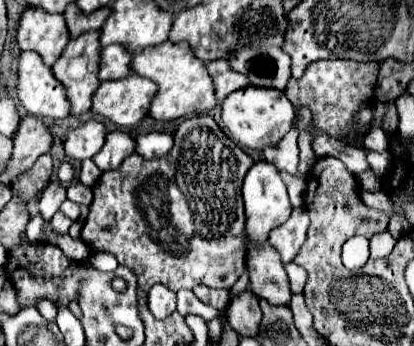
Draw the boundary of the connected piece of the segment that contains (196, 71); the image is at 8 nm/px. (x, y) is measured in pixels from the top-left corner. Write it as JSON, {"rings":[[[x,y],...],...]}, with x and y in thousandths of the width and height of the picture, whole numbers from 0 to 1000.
{"rings":[[[389,124],[389,136],[365,136],[360,147],[341,147],[316,171],[316,205],[336,223],[365,228],[379,240],[379,275],[365,292],[360,338],[379,350],[418,350],[432,338],[500,327],[519,309],[524,286],[514,275],[514,234],[495,205],[495,188],[481,171],[466,171],[452,124]]]}

